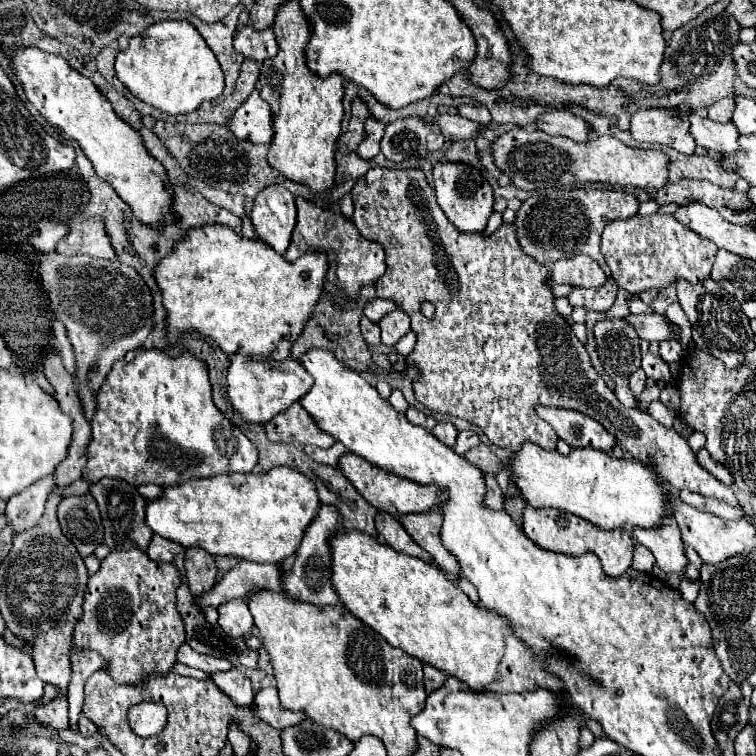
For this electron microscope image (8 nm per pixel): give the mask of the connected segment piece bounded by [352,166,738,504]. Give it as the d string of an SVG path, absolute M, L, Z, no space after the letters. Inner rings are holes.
M370 168L364 176L360 176L352 188L352 200L354 200L354 214L352 214L352 222L356 224L358 232L368 238L368 240L374 240L378 244L384 246L384 252L386 252L386 274L382 278L378 278L374 282L374 288L376 288L376 296L378 298L384 298L384 300L392 300L398 310L406 312L412 320L412 332L416 334L416 348L410 356L406 356L406 364L408 368L416 368L418 370L418 378L414 380L414 394L416 394L416 400L420 404L424 404L428 410L436 410L436 412L446 412L450 416L458 416L458 418L464 418L472 424L476 424L484 434L486 438L494 444L494 446L500 446L500 448L506 448L510 452L518 452L522 448L524 442L534 442L546 450L556 450L556 442L558 442L558 436L556 432L552 430L552 426L548 422L544 422L542 418L536 416L536 406L548 406L548 408L570 408L570 410L576 410L576 412L582 412L590 418L594 418L596 422L600 422L636 460L640 460L644 466L656 470L664 480L668 480L672 486L676 486L678 490L682 488L688 488L690 492L698 492L698 494L704 494L704 496L714 496L714 498L720 498L728 504L738 504L732 488L724 486L720 480L712 478L710 472L706 472L694 458L692 450L688 448L688 442L676 432L676 430L668 430L664 426L660 426L650 414L646 414L644 410L630 410L630 408L624 408L614 392L606 386L606 382L602 380L600 374L596 374L592 362L590 362L590 356L584 348L584 344L574 336L570 324L564 320L564 316L558 314L556 310L556 296L552 294L550 290L550 284L574 284L574 286L588 286L588 288L596 288L596 286L602 286L606 276L602 272L602 268L598 266L596 260L592 260L590 256L584 256L584 254L576 254L572 258L564 258L560 262L550 262L550 264L538 264L532 256L524 254L520 244L518 244L518 238L516 238L516 224L502 224L496 232L492 234L484 234L484 232L460 232L456 226L452 226L452 222L444 216L444 212L440 210L438 202L436 202L436 196L434 196L434 188L428 184L426 180L426 174L420 170L420 168L400 168L400 170L390 170L390 168ZM424 302L430 302L434 304L434 318L426 318L422 314L422 304Z

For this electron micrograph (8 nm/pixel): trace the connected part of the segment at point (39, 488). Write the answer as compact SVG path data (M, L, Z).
M46 476L44 480L38 480L28 490L8 500L6 516L14 534L22 534L24 530L32 528L42 518L44 502L48 496L48 488L52 488L52 480L54 476Z

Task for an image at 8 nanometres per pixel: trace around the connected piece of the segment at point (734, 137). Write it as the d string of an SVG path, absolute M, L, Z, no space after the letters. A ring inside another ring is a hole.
M692 112L692 136L698 146L704 146L708 150L716 150L728 156L740 152L740 132L734 128L734 124L718 124Z

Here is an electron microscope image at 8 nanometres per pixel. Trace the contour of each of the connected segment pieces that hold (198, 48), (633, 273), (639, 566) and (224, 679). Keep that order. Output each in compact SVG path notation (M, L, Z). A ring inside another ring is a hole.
M164 20L148 26L140 36L134 36L126 50L122 50L116 56L116 74L120 82L142 102L152 104L154 108L168 112L168 114L190 114L194 112L204 100L214 100L224 90L224 76L222 68L212 56L212 50L208 44L204 44L204 38L188 20Z
M672 214L632 216L614 220L602 232L600 252L612 270L612 278L620 288L640 294L648 288L666 288L668 284L684 278L698 282L710 274L714 264L716 244L680 224Z
M636 544L634 546L634 560L632 560L632 568L636 568L638 572L646 572L646 574L652 573L652 567L655 563L655 559L651 552L648 552L644 546Z
M232 668L228 672L216 672L216 674L210 674L210 678L226 696L230 696L234 704L240 704L240 706L252 704L254 700L252 682L240 670Z

